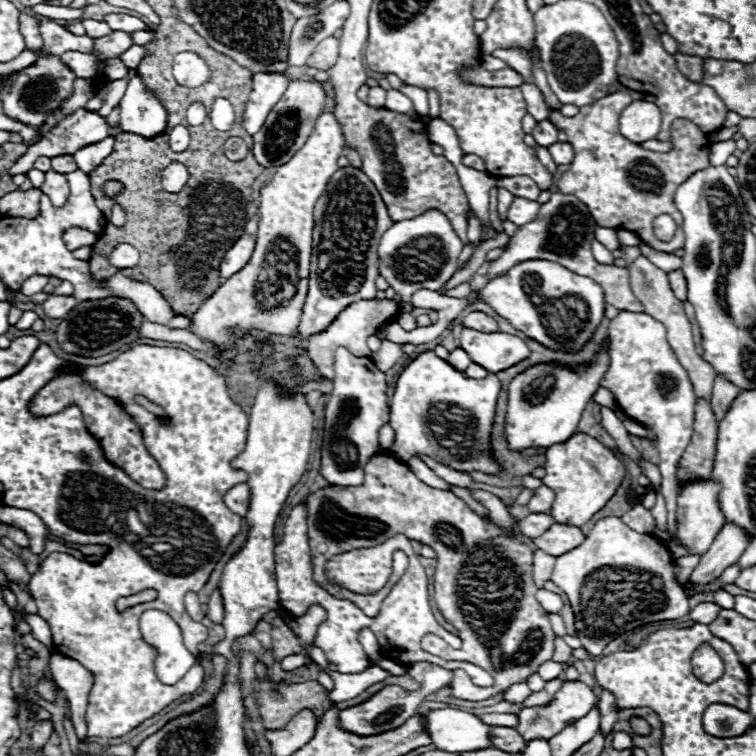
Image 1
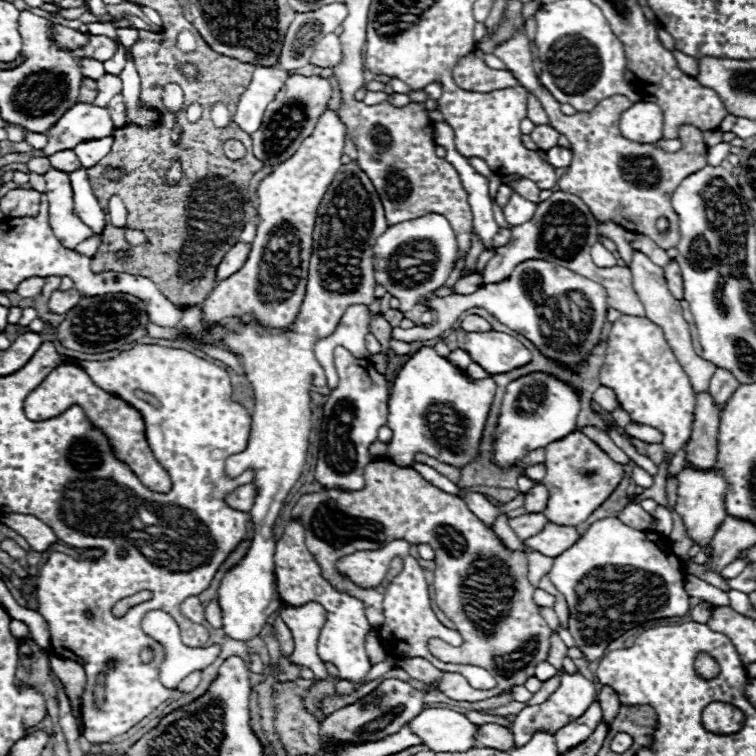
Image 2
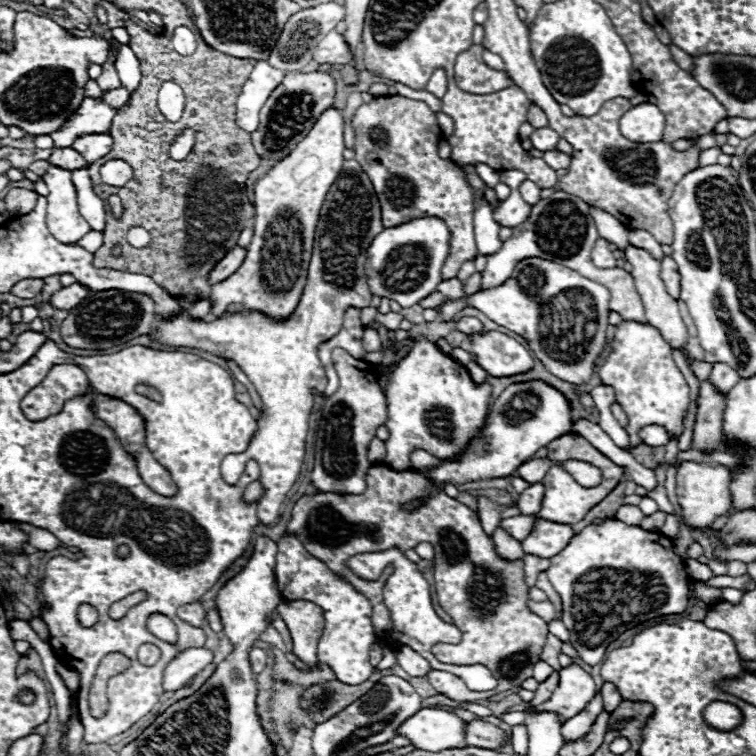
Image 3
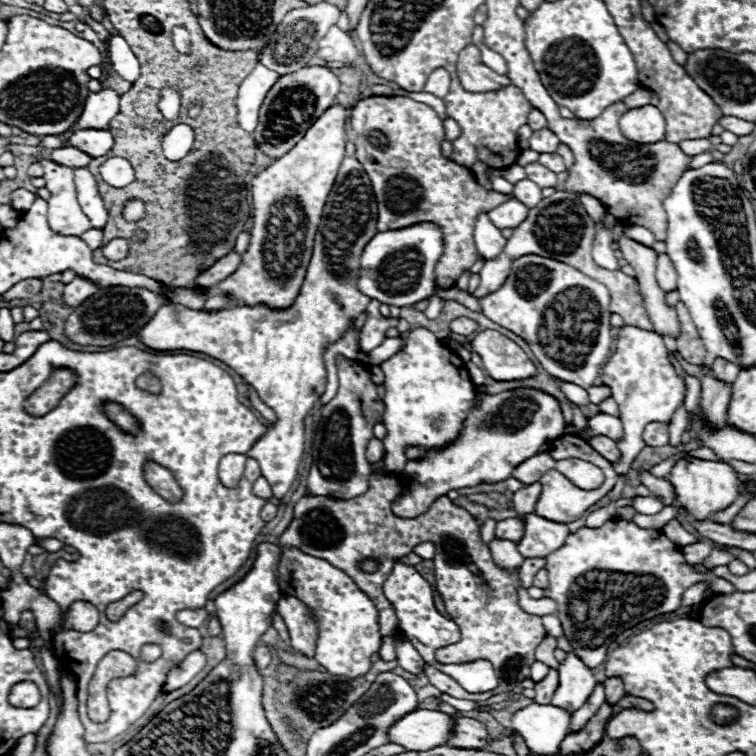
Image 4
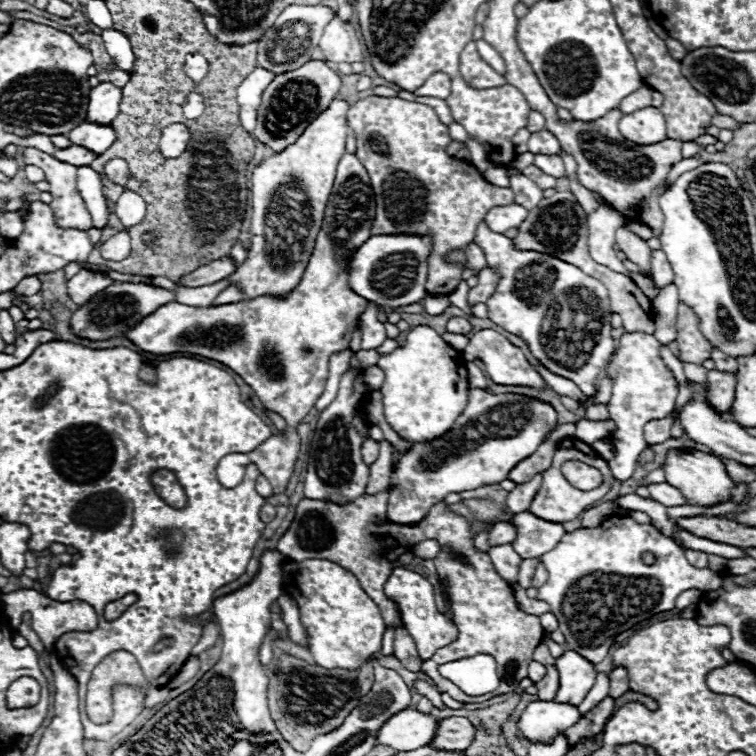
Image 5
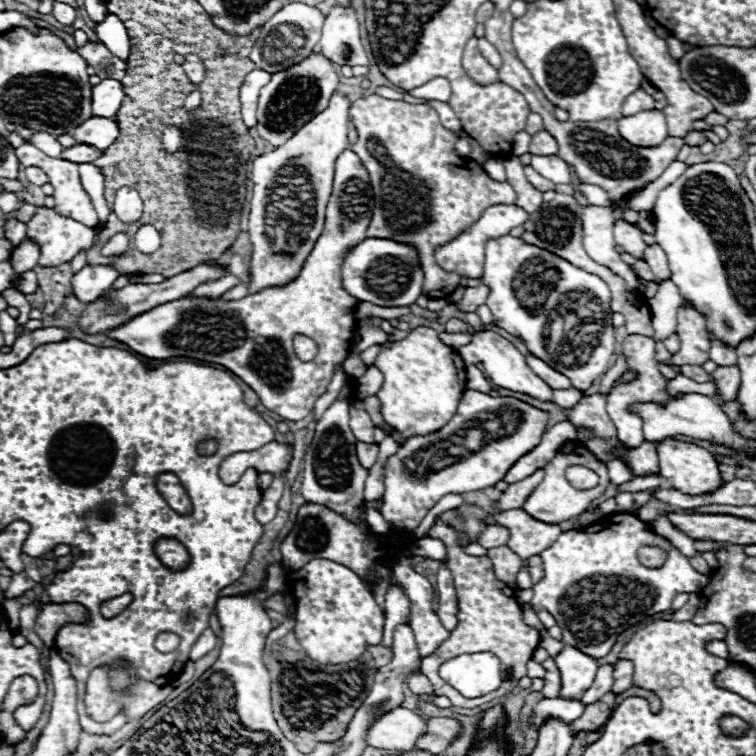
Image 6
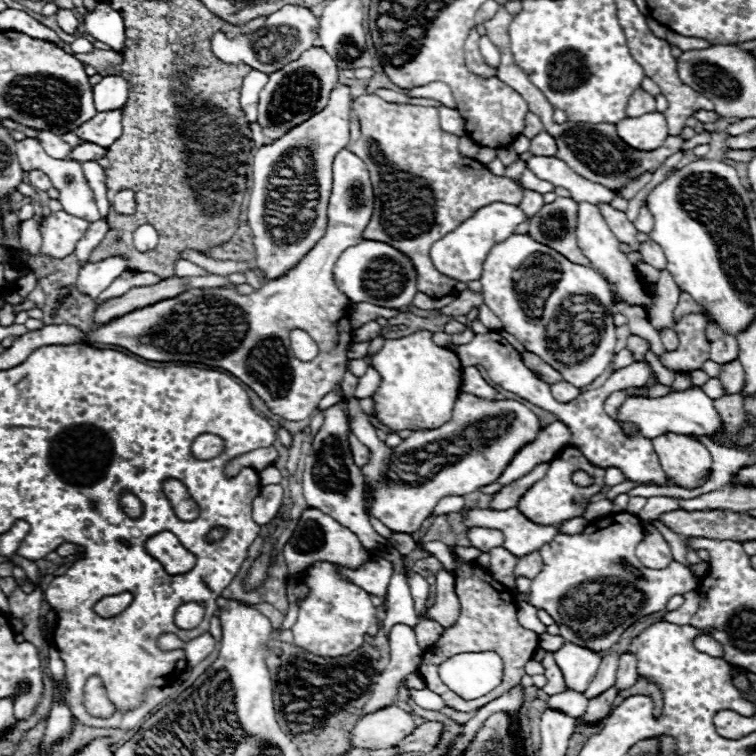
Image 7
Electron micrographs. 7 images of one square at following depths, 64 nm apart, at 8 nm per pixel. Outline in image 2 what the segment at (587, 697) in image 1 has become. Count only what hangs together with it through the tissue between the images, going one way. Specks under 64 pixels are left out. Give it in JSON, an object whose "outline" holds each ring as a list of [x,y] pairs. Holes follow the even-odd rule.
{"outline":[[[562,672],[562,680],[560,680],[560,686],[558,690],[550,696],[550,700],[546,700],[544,704],[538,704],[538,706],[526,706],[516,722],[512,724],[512,732],[514,732],[514,740],[516,740],[516,748],[522,748],[528,744],[530,736],[534,734],[534,730],[540,730],[540,728],[546,728],[546,730],[560,730],[562,726],[566,726],[568,722],[576,720],[578,716],[582,716],[586,712],[586,708],[596,700],[596,688],[594,688],[594,682],[590,682],[588,678],[584,678],[580,672],[576,674],[568,674],[568,672]]]}

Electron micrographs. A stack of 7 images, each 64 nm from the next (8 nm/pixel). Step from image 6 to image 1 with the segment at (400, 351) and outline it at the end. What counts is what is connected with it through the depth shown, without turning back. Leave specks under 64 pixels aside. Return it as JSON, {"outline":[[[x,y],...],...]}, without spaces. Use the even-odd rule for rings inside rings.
{"outline":[[[432,350],[422,352],[404,368],[396,380],[388,422],[396,436],[388,452],[404,464],[408,464],[412,456],[426,454],[436,458],[440,464],[446,464],[460,472],[498,472],[498,464],[490,458],[488,450],[498,392],[500,380],[496,374],[474,380],[464,376],[464,372],[452,368],[452,364],[438,358]]]}

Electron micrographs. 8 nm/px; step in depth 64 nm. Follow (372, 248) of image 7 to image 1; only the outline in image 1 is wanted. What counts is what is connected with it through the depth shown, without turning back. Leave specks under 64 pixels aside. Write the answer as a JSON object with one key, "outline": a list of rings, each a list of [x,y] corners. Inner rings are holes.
{"outline":[[[428,210],[416,218],[396,222],[382,234],[378,244],[378,270],[386,278],[388,286],[400,296],[400,312],[410,312],[412,294],[416,290],[442,290],[442,286],[458,270],[458,256],[462,252],[462,240],[456,238],[452,224],[438,210]]]}

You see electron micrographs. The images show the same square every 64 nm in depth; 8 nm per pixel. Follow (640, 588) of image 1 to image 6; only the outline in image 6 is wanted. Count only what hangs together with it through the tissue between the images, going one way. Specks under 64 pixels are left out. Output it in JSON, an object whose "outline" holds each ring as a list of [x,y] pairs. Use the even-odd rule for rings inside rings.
{"outline":[[[612,514],[602,518],[596,524],[586,526],[584,530],[568,530],[558,536],[558,540],[542,552],[544,562],[544,578],[532,586],[534,598],[532,606],[548,610],[556,624],[562,628],[562,640],[564,644],[570,644],[584,654],[590,654],[592,658],[604,658],[610,648],[616,644],[618,634],[622,634],[626,628],[634,626],[636,622],[644,620],[646,616],[652,616],[656,612],[664,612],[670,608],[672,598],[682,592],[698,592],[704,588],[710,580],[708,574],[698,574],[686,556],[682,556],[672,544],[670,558],[668,558],[668,570],[650,570],[638,562],[638,548],[644,544],[658,544],[664,546],[664,538],[654,534],[648,524],[638,520],[634,514]]]}

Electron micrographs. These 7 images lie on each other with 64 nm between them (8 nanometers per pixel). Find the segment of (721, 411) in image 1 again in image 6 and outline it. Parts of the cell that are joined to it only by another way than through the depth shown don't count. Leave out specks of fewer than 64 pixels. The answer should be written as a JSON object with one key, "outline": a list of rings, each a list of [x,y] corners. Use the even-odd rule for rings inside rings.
{"outline":[[[708,336],[712,346],[710,346],[710,360],[716,362],[718,366],[734,366],[736,364],[736,348],[730,348],[728,344],[722,344],[714,336]]]}

